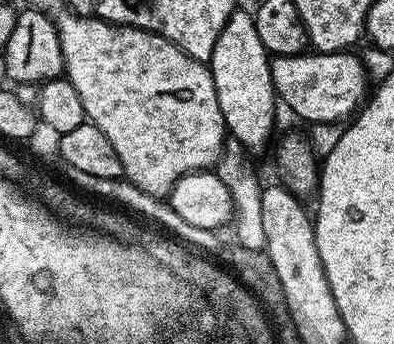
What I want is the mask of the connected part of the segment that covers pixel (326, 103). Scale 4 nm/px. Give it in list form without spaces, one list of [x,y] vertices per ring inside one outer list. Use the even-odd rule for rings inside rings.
[[[349,50],[314,51],[300,55],[279,55],[271,58],[270,72],[274,94],[286,102],[294,115],[312,123],[342,123],[349,120],[368,98],[366,66],[361,58]]]

